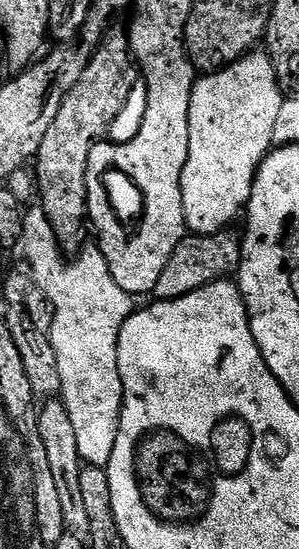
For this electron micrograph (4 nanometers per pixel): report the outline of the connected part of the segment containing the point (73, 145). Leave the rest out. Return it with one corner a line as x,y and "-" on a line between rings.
111,26
90,54
90,61
80,74
80,82
72,86
68,98
60,106
60,114
44,134
36,157
38,164
38,192
42,195
40,206
58,239
63,253
74,254
83,247
82,227
87,227
86,175
88,154
92,146
103,139
110,123
122,112
130,96
130,80
126,71
132,68
130,37
125,27

